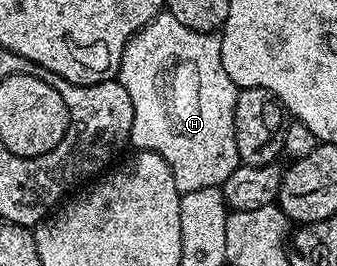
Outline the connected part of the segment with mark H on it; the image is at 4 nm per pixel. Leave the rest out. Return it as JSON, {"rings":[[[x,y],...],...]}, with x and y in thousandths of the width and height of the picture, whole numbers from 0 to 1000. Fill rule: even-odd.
{"rings":[[[451,79],[395,128],[359,211],[353,301],[389,357],[395,474],[383,496],[392,556],[472,583],[507,628],[519,658],[519,703],[537,729],[641,699],[674,677],[685,643],[718,617],[709,553],[700,549],[700,387],[706,350],[638,350],[656,320],[691,305],[662,267],[662,222],[632,244],[478,244],[460,282],[466,327],[513,335],[513,350],[454,350],[454,320],[418,320],[430,289],[407,289],[407,244],[418,244],[418,169],[466,169],[466,94]]]}

